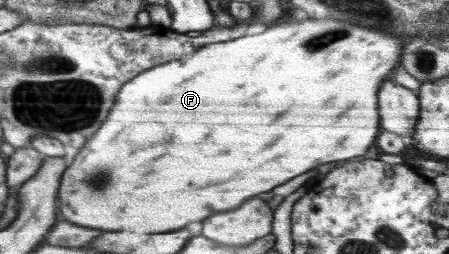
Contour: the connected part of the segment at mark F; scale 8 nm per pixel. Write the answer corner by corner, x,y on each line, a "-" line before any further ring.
309,17
301,22
271,25
264,31
251,31
241,38
235,38
228,42
215,42
213,45
203,46
197,52
185,55
181,60
181,66
179,66
179,62
167,62
165,66
155,66
149,72
135,76
133,82
126,82
119,89
115,104
109,110
109,116
103,122
103,126
89,138
89,146
85,144
81,148
81,152
75,156
75,160
71,162
71,166
66,168
58,188
59,212
62,212
65,220
79,224
79,226
87,226
87,228
113,230
113,232
127,228
137,234
171,232
171,230
183,228
191,222
205,220
207,216
213,214
213,204
215,204
215,212
233,210
233,208
241,206
247,198
253,198
259,192
269,192
271,188
291,180
293,176
305,174
319,164
361,156
361,154
365,154
365,150
369,150
373,146
375,138
378,138
377,134
381,133
377,91
383,82
390,79
389,73
393,71
393,68
401,66
403,42
405,42
403,37
393,35
382,28
379,31
379,28
357,26
332,18
319,20

